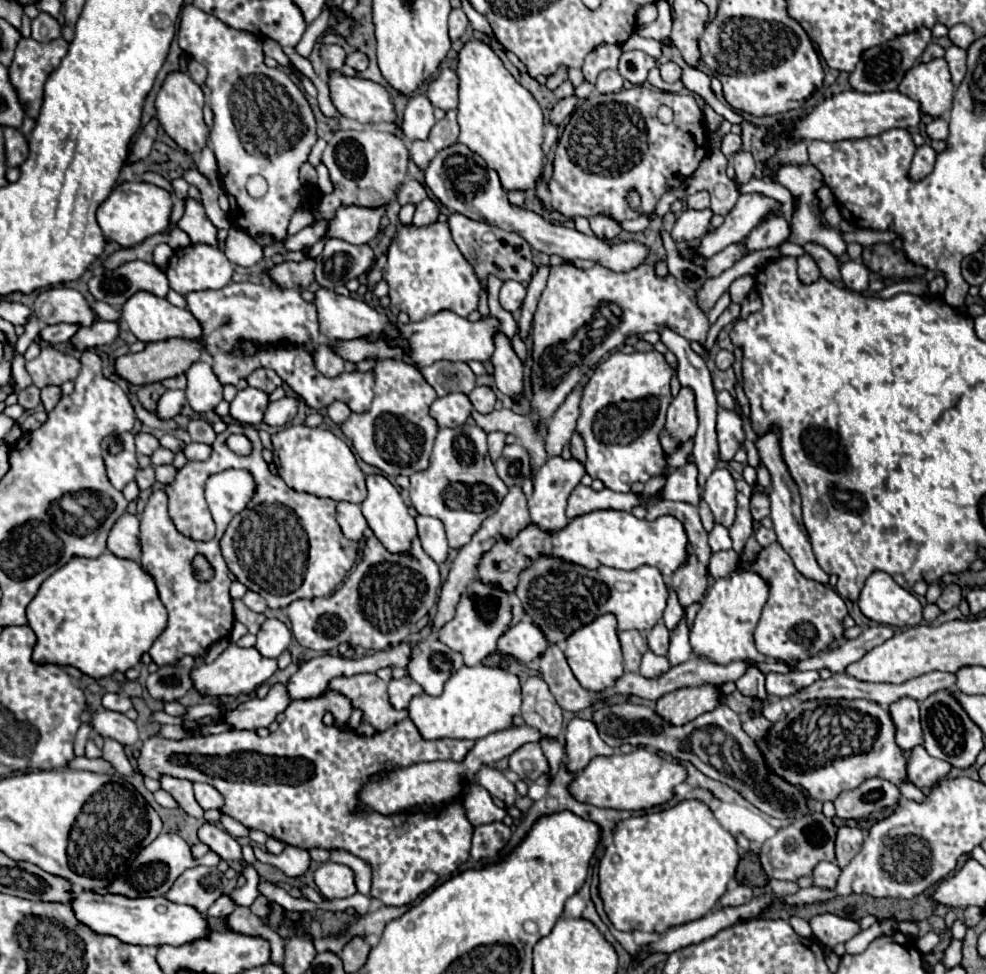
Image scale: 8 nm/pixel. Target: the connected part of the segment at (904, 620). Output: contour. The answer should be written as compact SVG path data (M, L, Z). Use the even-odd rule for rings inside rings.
M873 572L859 596L861 612L879 624L915 626L921 624L921 604L917 596L901 588L887 572Z

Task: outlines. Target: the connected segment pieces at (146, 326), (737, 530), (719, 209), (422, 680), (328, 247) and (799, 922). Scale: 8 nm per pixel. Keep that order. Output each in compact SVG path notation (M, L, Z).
M139 290L129 300L125 300L125 304L121 306L121 320L143 342L157 342L167 338L189 338L189 340L201 338L201 326L189 310L177 308L169 304L165 298L159 298L145 290Z
M737 494L737 518L735 524L729 528L729 536L733 540L733 550L739 554L751 536L751 512L749 512L749 498L745 494Z
M713 150L707 158L703 158L697 172L685 180L683 186L673 188L667 192L659 204L657 204L657 216L663 218L669 212L669 206L675 202L675 198L685 198L689 194L695 194L699 190L707 190L711 194L711 210L713 214L729 214L729 210L735 206L739 198L739 190L735 190L735 184L725 174L727 160L723 158L721 150Z
M421 640L413 646L413 654L409 658L409 666L405 668L407 674L425 690L429 696L439 696L443 692L445 680L451 672L437 670L431 662L431 654L435 652L437 640Z
M331 238L325 242L325 248L315 262L315 280L319 286L333 290L371 270L375 256L369 244L353 246L345 240Z
M793 916L793 918L789 920L789 924L791 924L791 926L793 926L793 930L795 930L797 934L801 934L803 938L813 937L813 932L811 932L811 928L809 928L809 922L807 922L807 920Z

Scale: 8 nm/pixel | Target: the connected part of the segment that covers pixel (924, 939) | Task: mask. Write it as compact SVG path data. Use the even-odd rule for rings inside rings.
M929 932L929 934L925 934L925 936L919 936L919 938L915 940L915 944L917 944L917 948L919 948L923 954L929 954L933 948L939 946L939 934L937 934L937 932Z

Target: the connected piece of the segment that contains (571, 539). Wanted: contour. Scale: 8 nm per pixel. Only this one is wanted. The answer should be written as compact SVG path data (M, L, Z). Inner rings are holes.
M595 510L569 520L569 524L557 530L557 534L549 534L547 530L529 524L525 530L521 530L521 534L505 542L497 542L489 554L481 556L475 578L481 578L481 582L497 582L497 586L505 586L505 590L511 594L517 586L521 570L525 570L525 566L529 566L529 562L537 560L539 556L559 558L589 570L599 566L633 570L649 564L661 570L663 578L667 578L687 560L687 536L683 524L673 516L661 516L649 522L635 518L631 512Z

